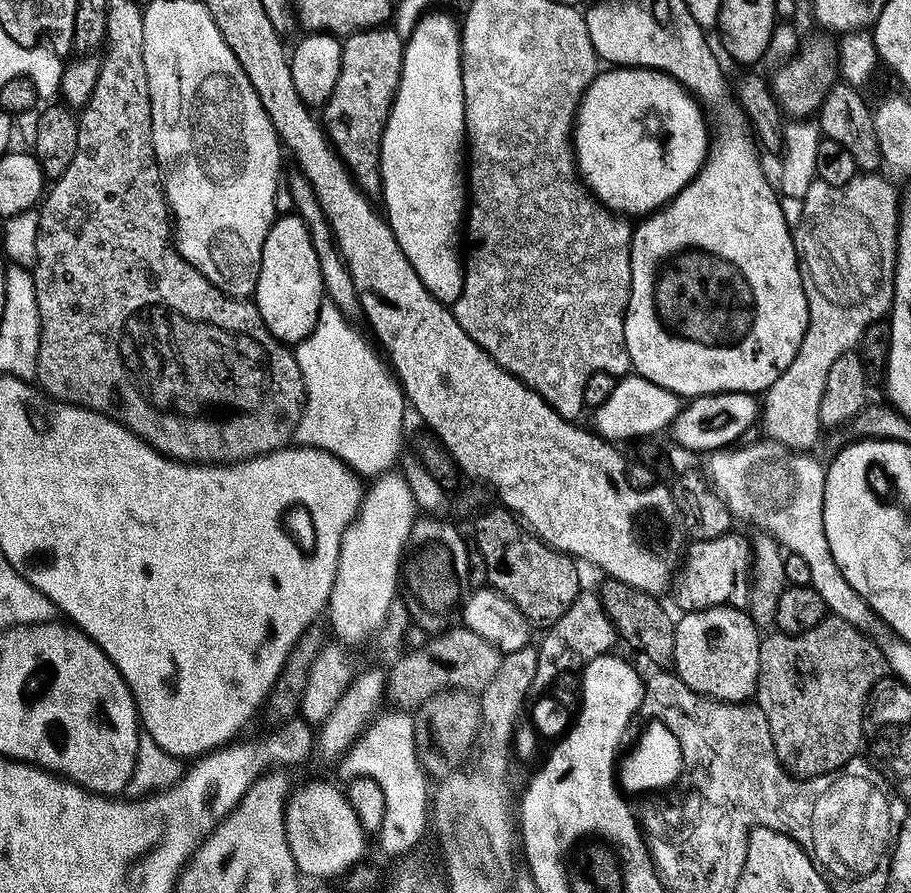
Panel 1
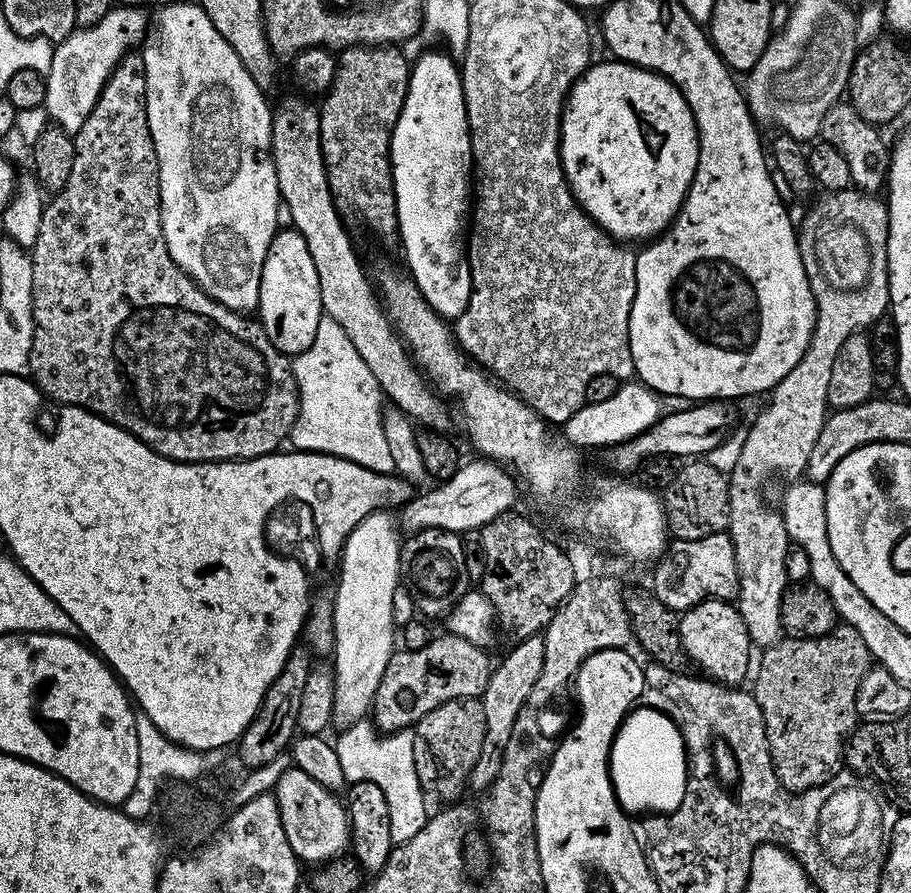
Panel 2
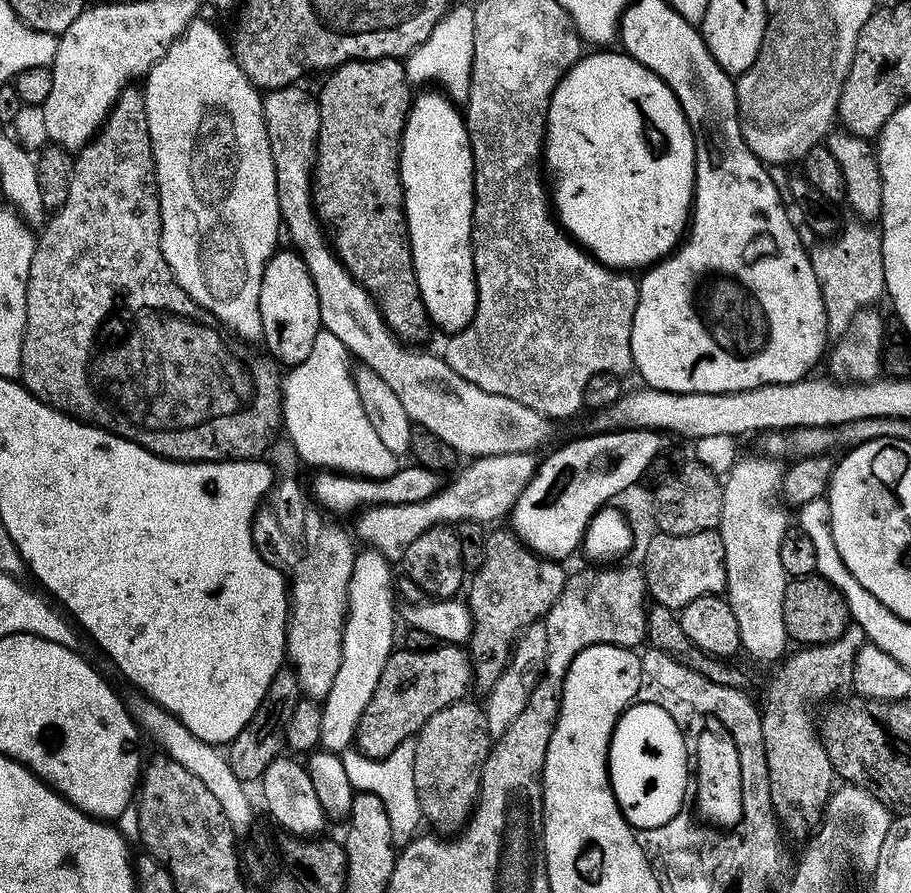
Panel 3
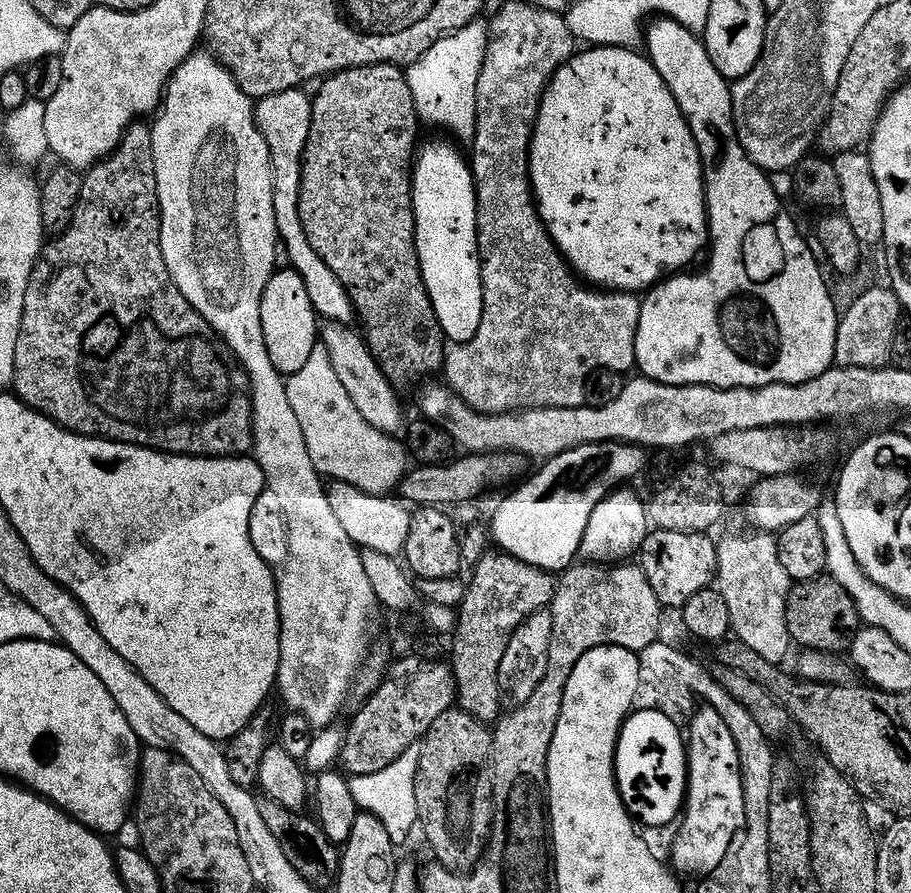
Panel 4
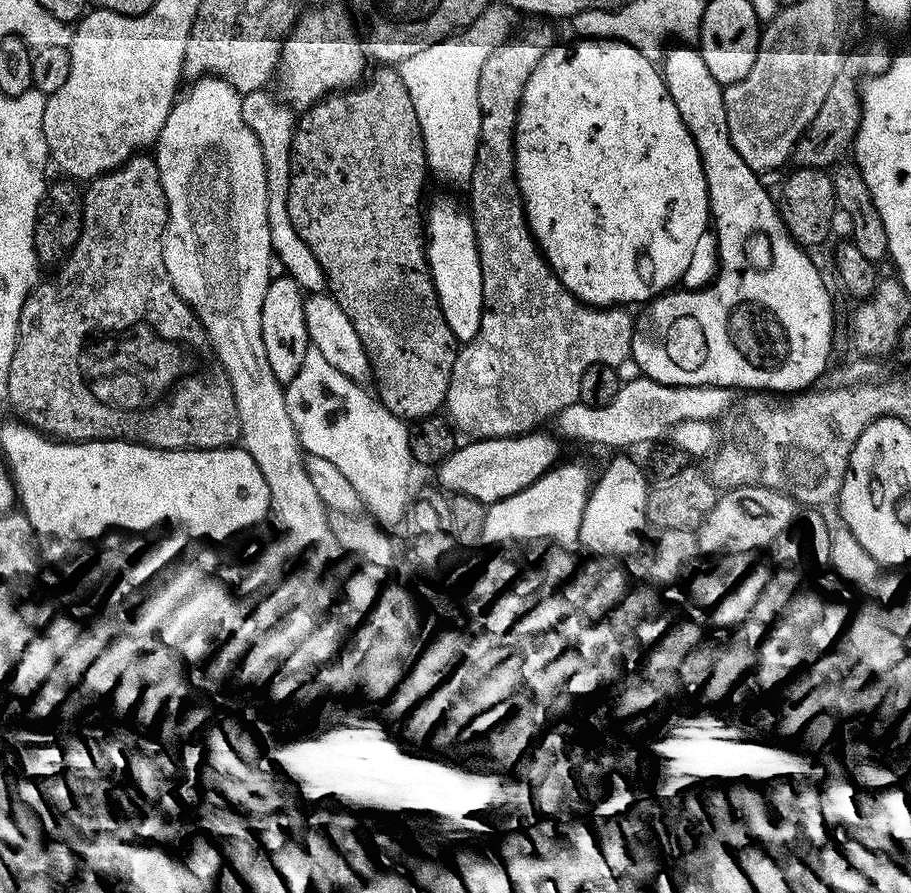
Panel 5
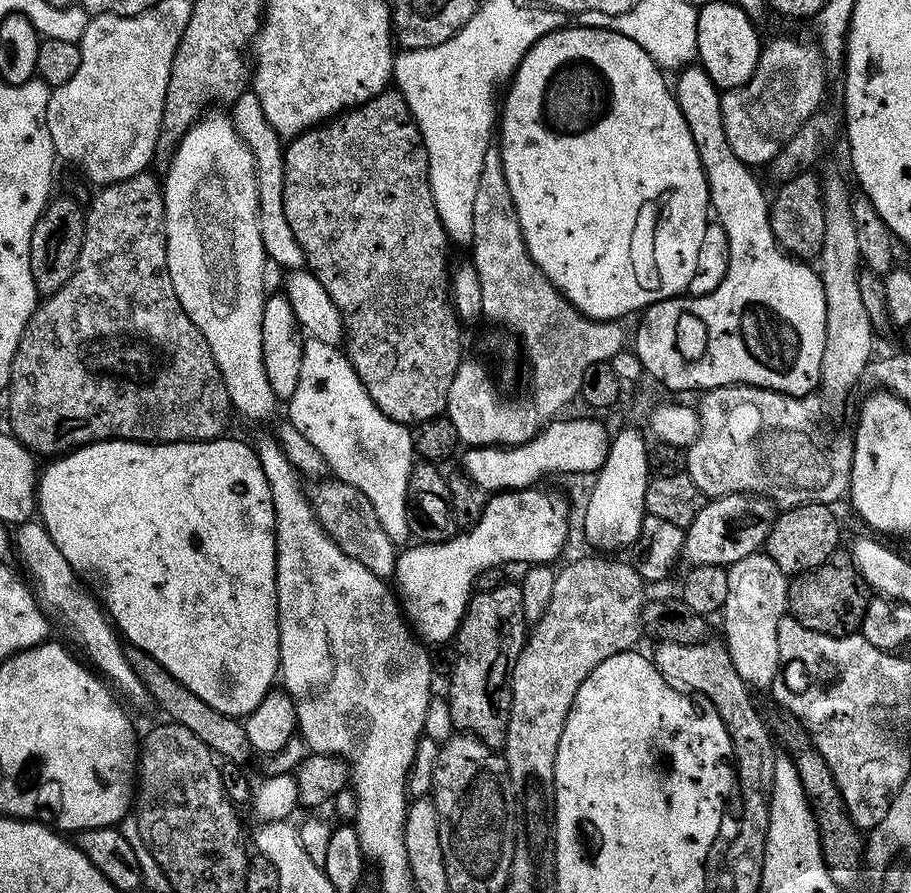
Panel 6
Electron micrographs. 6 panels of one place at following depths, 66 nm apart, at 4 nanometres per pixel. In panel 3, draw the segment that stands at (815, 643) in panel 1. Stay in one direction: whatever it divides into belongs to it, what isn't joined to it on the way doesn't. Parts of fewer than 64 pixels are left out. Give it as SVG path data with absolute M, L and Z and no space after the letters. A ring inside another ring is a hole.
M849 623L848 629L834 642L800 646L793 656L785 655L775 665L776 673L768 680L760 721L766 750L770 802L772 813L783 831L788 831L792 836L807 837L810 832L808 824L819 825L834 788L832 763L820 740L817 721L812 721L812 703L851 685L852 663L864 643L864 631L856 624Z

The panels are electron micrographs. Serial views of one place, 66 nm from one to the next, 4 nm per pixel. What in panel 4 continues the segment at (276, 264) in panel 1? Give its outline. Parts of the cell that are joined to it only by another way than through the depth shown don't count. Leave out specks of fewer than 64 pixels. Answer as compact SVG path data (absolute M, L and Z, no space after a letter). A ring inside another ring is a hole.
M280 266L273 271L262 290L260 317L266 354L270 354L274 370L278 370L285 378L302 370L306 358L310 358L310 354L318 346L318 317L310 302L310 294L306 294L305 283L292 267Z

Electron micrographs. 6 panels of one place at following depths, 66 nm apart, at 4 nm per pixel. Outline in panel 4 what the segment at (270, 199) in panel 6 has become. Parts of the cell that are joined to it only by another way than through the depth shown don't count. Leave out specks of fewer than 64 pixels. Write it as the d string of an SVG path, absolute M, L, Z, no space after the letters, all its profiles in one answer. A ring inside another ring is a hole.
M303 87L287 88L278 90L278 94L266 94L255 101L252 109L252 116L256 119L258 130L262 138L266 138L266 150L270 150L270 162L272 163L272 193L274 194L274 222L276 223L276 234L279 243L282 245L282 252L288 255L287 263L302 278L306 285L306 294L310 294L310 302L314 306L317 317L325 318L327 321L347 325L348 319L353 319L354 309L352 299L348 292L338 282L334 270L326 266L322 258L318 258L318 250L310 246L306 238L306 230L302 230L302 218L298 218L298 194L300 193L300 179L302 178L302 154L306 144L306 134L310 132L310 114L312 113L312 101L309 93L303 92Z

